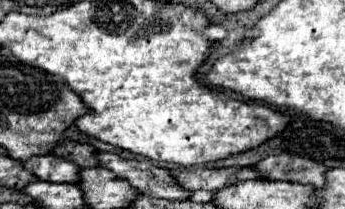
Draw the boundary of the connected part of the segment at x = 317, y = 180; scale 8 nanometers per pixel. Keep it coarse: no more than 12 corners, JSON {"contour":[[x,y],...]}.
{"contour":[[288,153],[256,163],[262,179],[324,185],[324,165]]}

